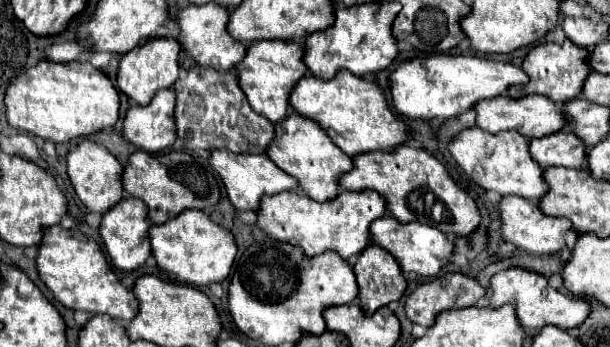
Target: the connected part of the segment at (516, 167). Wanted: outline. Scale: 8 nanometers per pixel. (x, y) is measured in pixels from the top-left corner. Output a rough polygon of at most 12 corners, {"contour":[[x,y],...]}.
{"contour":[[463,129],[447,145],[479,187],[535,201],[547,193],[529,139]]}

